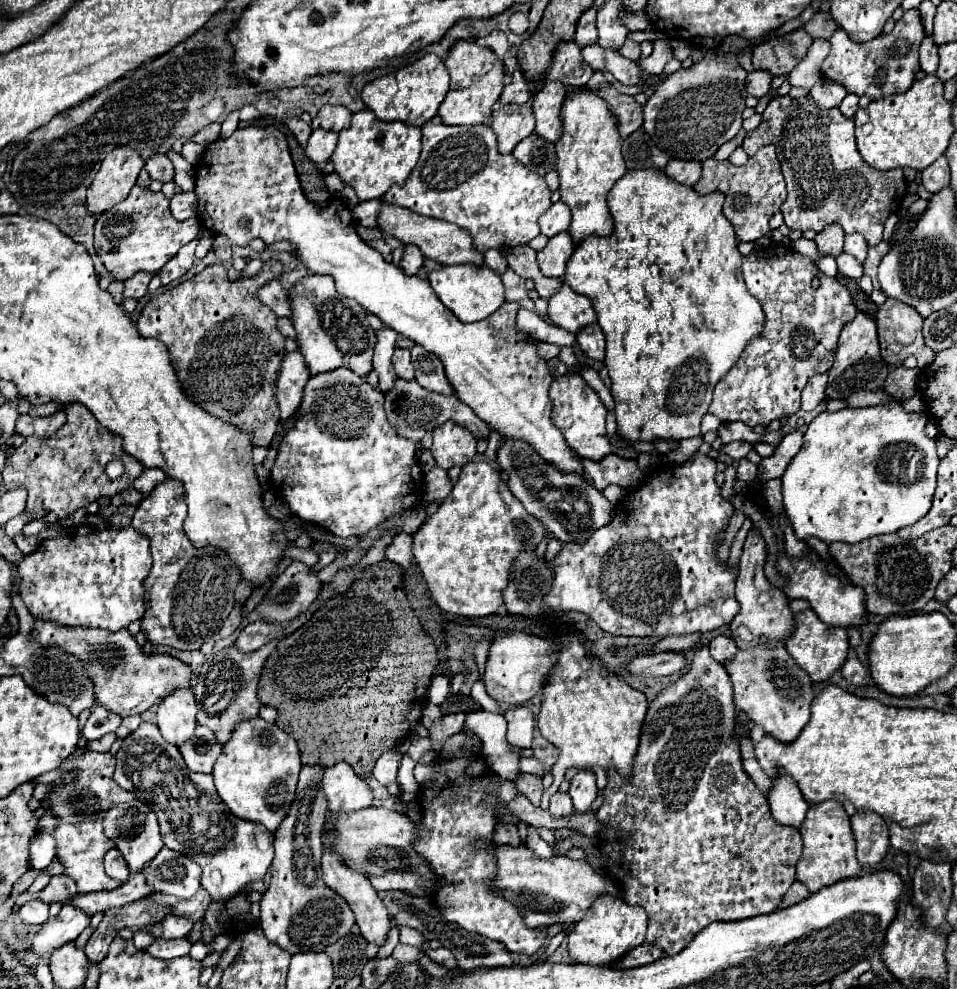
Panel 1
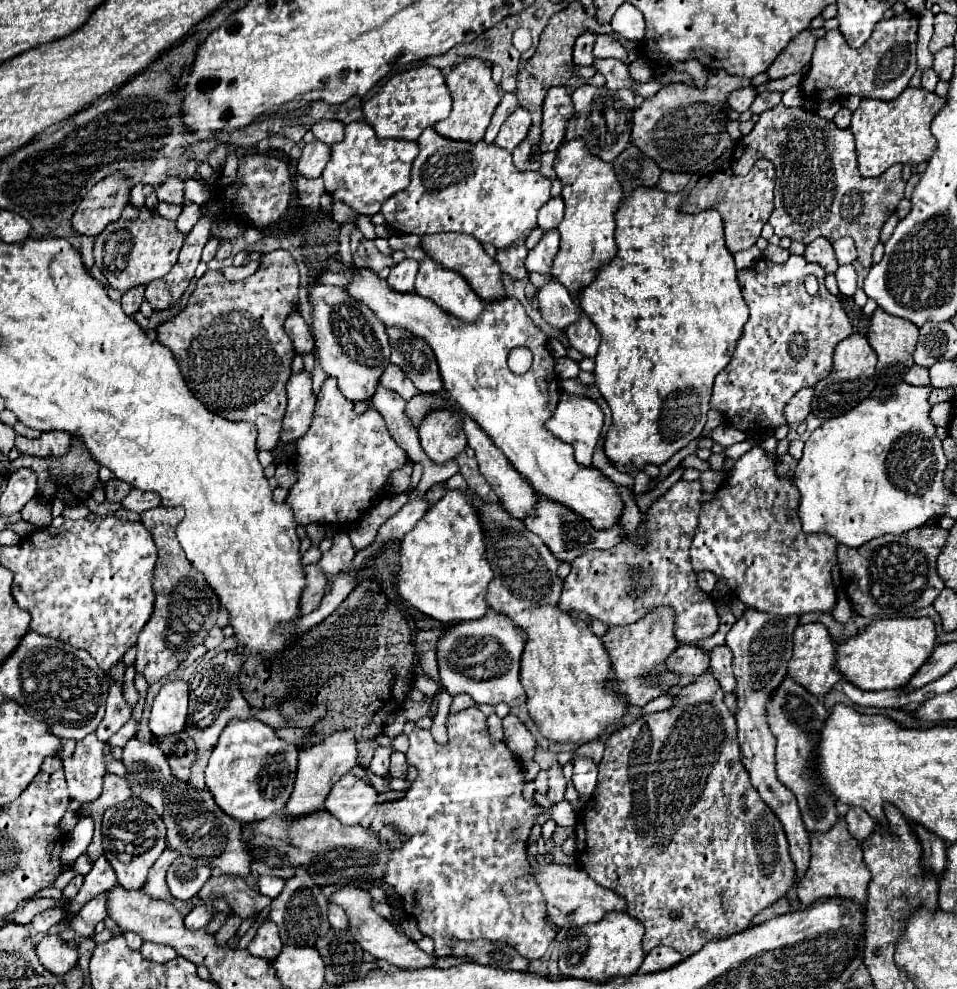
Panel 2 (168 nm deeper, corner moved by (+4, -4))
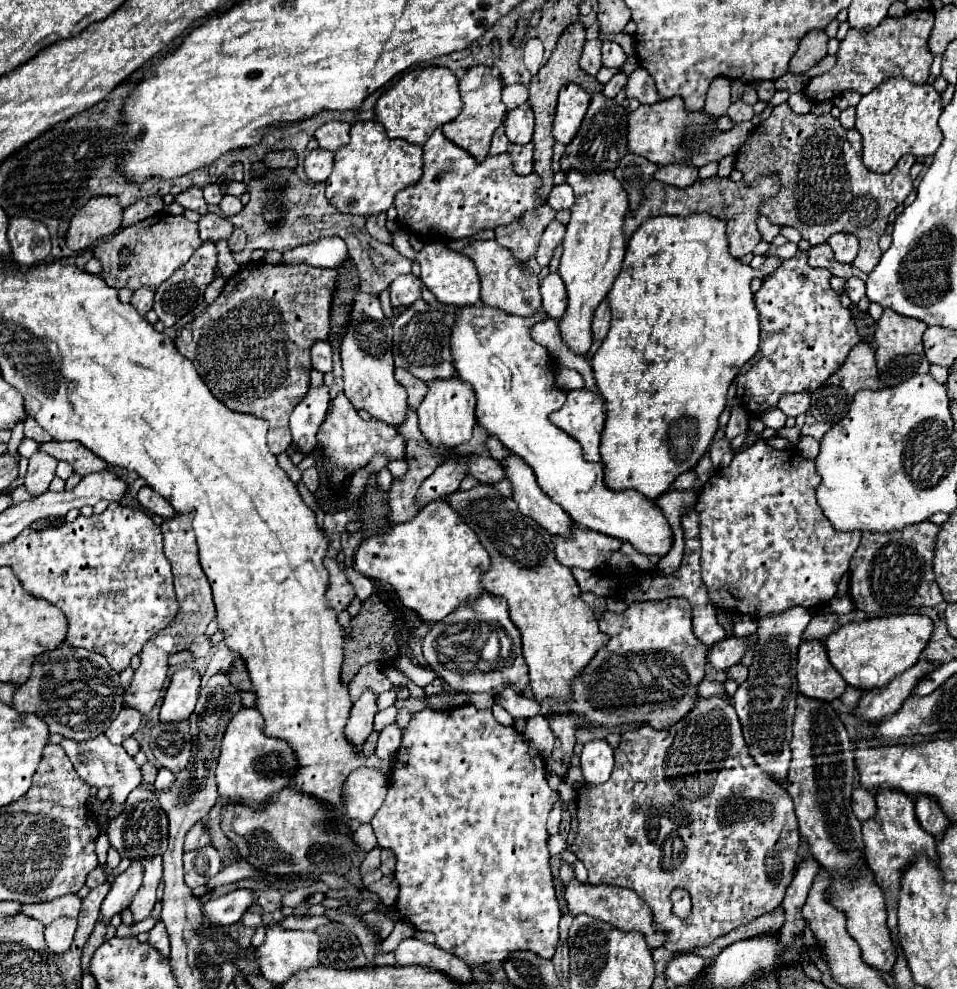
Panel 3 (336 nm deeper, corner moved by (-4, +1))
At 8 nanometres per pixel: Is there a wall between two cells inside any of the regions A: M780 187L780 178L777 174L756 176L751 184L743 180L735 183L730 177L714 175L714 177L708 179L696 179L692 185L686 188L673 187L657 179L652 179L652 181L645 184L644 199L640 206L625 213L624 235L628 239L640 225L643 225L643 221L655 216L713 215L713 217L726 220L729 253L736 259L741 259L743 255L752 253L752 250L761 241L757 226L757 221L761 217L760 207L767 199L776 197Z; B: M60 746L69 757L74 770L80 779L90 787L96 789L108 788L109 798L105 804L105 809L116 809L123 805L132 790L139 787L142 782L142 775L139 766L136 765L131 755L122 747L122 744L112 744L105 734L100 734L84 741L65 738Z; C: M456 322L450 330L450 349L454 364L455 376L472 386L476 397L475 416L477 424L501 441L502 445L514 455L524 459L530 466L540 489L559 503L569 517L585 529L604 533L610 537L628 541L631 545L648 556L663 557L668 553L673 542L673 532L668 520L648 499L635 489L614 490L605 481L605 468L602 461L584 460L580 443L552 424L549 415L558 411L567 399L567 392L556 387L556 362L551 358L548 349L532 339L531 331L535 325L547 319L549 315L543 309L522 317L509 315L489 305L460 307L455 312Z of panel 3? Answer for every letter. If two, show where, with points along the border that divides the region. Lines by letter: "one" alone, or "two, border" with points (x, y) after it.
A: one
B: one
C: one

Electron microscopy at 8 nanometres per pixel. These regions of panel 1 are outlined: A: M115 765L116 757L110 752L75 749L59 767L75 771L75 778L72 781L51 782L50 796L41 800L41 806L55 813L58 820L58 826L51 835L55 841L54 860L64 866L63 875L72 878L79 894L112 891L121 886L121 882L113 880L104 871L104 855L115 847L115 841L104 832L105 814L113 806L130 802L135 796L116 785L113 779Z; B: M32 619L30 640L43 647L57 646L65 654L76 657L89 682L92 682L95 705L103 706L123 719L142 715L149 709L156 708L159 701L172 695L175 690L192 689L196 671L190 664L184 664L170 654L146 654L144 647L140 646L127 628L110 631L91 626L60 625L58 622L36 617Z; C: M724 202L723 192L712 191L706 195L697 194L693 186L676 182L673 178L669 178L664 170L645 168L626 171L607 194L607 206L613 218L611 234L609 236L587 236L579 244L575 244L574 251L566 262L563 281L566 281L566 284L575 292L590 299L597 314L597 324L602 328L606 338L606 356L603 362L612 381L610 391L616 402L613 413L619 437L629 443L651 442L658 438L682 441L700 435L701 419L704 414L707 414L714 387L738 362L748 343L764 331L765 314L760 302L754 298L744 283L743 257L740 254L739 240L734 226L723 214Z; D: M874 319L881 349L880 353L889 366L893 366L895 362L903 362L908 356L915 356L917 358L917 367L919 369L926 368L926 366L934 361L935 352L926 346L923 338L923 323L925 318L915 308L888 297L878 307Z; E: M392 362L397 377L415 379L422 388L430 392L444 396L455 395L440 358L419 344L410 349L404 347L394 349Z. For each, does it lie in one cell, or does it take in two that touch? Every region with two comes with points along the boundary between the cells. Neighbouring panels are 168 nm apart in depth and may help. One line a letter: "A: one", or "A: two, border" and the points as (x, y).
A: one
B: one
C: one
D: one
E: two, border (410, 349), (412, 372), (415, 378)

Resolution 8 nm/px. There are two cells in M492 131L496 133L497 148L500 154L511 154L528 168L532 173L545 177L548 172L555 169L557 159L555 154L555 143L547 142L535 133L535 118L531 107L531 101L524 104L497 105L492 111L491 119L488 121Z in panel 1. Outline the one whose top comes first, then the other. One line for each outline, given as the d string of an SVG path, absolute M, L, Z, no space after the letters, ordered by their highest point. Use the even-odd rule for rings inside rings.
M531 101L524 104L498 104L493 109L488 123L496 133L500 154L511 154L520 140L535 133Z
M536 133L520 140L511 153L528 170L543 177L554 170L557 163L555 143L547 142Z

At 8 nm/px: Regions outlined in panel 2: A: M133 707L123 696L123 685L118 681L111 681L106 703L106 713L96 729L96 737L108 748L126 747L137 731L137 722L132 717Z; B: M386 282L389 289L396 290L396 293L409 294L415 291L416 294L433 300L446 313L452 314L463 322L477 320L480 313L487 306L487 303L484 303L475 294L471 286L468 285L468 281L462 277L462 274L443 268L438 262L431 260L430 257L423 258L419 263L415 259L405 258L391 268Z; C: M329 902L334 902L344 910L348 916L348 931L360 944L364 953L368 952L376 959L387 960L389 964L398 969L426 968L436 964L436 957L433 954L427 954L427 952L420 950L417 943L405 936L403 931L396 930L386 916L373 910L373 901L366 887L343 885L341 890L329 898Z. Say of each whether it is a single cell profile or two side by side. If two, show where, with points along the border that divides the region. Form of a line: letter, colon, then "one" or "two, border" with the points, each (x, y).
A: two, border (131, 716), (107, 740), (107, 743)
B: two, border (419, 263), (414, 280), (415, 290)
C: one

